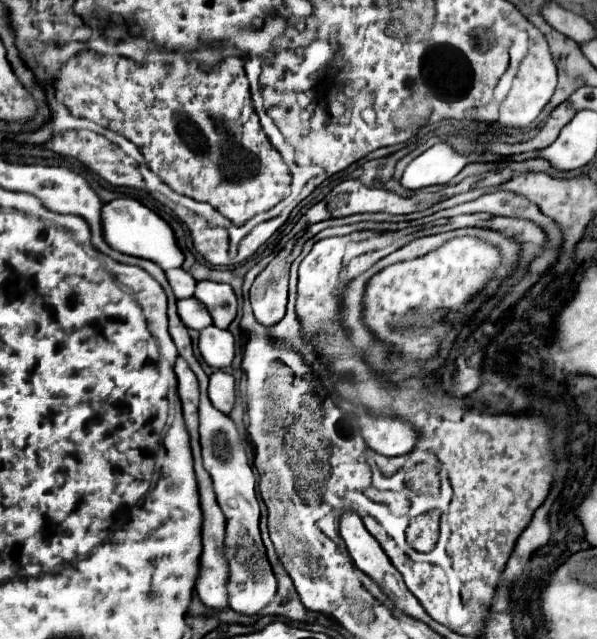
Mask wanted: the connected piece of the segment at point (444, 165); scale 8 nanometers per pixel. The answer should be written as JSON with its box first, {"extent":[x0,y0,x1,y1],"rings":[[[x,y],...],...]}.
{"extent":[399,144,493,190],"rings":[[[435,144],[417,156],[403,172],[399,184],[407,190],[419,190],[427,186],[443,186],[457,176],[469,162],[493,162],[493,154],[471,154],[463,156],[449,144]]]}

